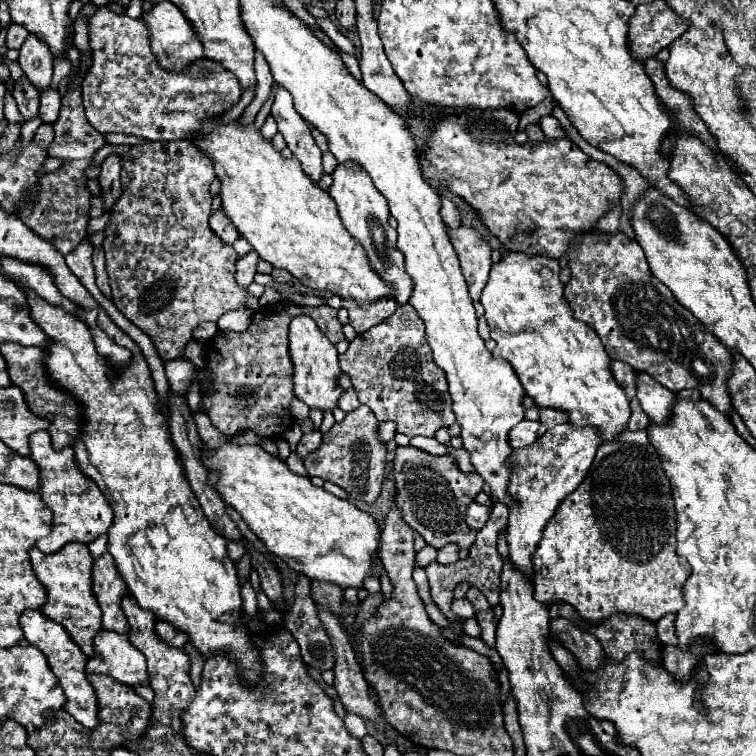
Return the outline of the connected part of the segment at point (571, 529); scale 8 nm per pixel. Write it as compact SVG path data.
M624 430L618 434L618 440L598 448L584 482L562 500L546 524L538 552L534 554L534 570L534 598L538 602L568 602L590 622L600 622L614 612L636 612L650 622L670 612L678 614L684 606L682 586L690 576L690 564L676 554L676 510L670 480L666 478L660 454L650 444L646 430Z

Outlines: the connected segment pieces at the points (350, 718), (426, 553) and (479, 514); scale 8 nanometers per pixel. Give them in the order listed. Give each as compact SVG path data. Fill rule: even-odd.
M346 714L344 724L346 724L346 728L348 728L348 732L350 732L352 736L356 736L356 738L364 738L364 736L366 736L366 724L364 724L364 720L362 720L360 716L356 716L356 714Z
M426 544L418 554L416 554L416 564L422 564L422 566L428 566L430 562L434 562L436 560L436 548L434 546L430 546L430 544Z
M472 502L466 512L466 524L470 524L470 528L482 528L482 524L486 524L490 512L492 512L490 506L482 506L482 504Z

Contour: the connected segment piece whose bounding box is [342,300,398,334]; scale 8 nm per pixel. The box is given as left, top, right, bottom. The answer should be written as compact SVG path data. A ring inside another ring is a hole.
M344 300L342 306L348 310L350 314L350 324L352 328L362 334L366 330L370 330L372 326L384 322L386 318L390 318L394 314L394 310L398 308L396 300L378 300L378 304L366 304L366 306L358 306L358 304L350 304L350 300Z

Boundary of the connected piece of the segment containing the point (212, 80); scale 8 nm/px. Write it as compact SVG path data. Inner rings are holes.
M100 8L88 22L88 36L92 48L92 68L82 82L82 98L86 108L86 118L100 132L120 132L140 136L152 142L168 142L168 140L184 140L192 132L198 132L204 122L222 116L232 110L232 106L242 96L242 86L234 72L222 68L218 62L210 58L194 60L186 70L170 72L160 68L156 56L150 50L150 32L142 18L130 18L126 14L118 16L108 8Z

